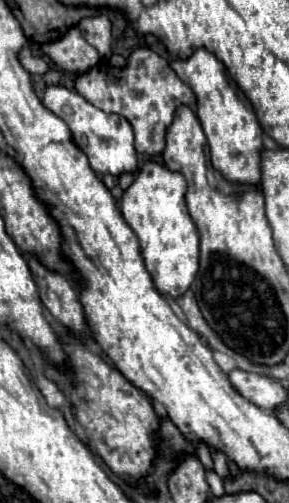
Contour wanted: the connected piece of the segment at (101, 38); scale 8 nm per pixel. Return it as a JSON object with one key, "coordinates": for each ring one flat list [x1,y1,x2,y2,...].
{"coordinates":[[91,16,79,20,79,28,85,40,97,48,101,60,109,60,111,56,111,22,107,16]]}

